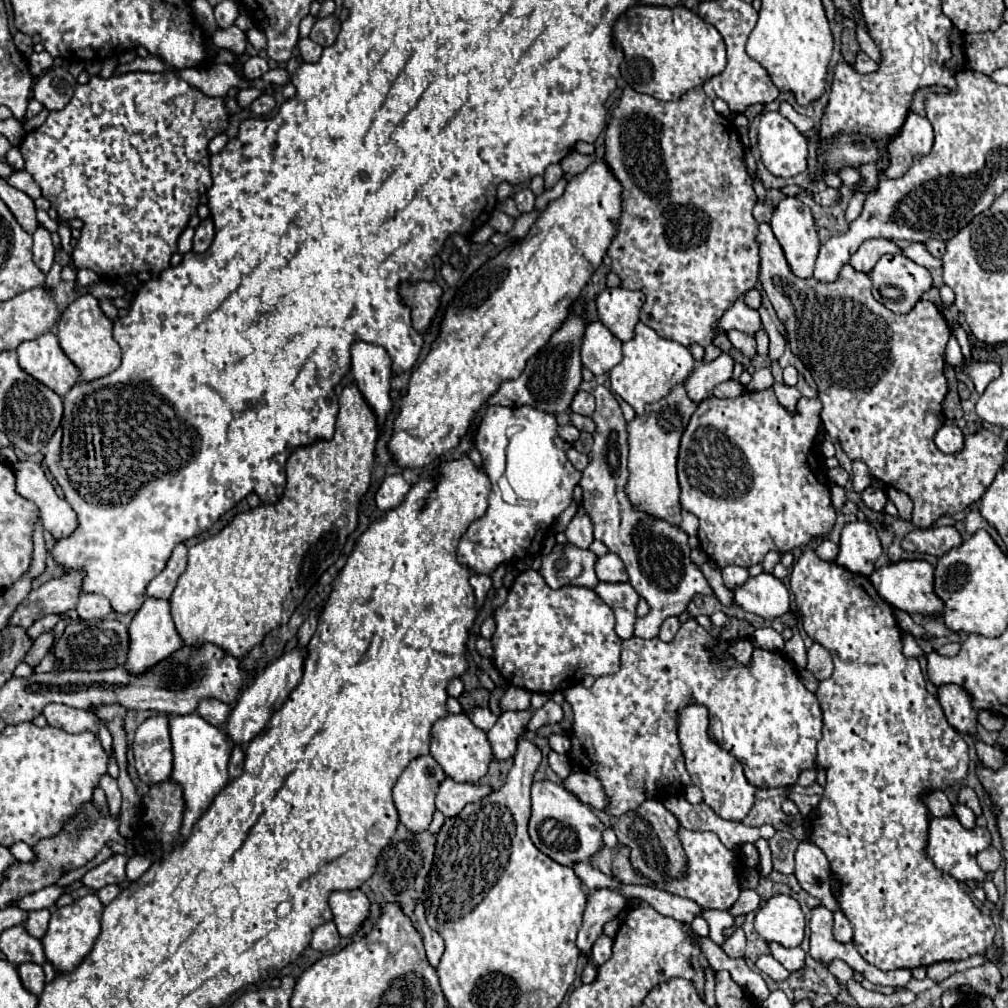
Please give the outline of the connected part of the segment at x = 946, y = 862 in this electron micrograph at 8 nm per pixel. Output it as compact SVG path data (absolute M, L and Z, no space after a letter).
M935 817L929 823L929 839L927 839L927 855L933 859L935 867L949 873L957 881L985 881L985 873L979 869L975 857L979 851L991 845L991 835L983 827L965 829L955 817Z

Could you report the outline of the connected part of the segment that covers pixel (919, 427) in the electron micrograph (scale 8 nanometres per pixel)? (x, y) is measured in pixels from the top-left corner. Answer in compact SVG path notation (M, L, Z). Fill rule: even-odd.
M759 223L759 257L761 257L759 281L761 281L761 285L763 285L763 289L765 289L765 293L767 293L769 301L771 301L771 305L775 307L779 321L781 321L781 323L785 325L785 329L787 329L789 349L793 351L793 355L797 355L797 357L805 363L805 367L811 371L811 375L813 375L813 379L815 379L815 383L817 383L817 389L819 389L817 399L821 401L821 419L823 419L823 427L825 427L825 431L829 433L829 437L839 439L839 443L841 443L843 451L849 455L849 459L859 459L859 461L863 461L863 463L869 467L869 471L871 471L873 477L877 477L879 481L887 483L887 485L891 485L891 487L895 487L895 489L899 489L899 491L903 491L903 493L907 493L907 495L911 497L911 501L913 501L911 523L913 523L915 527L929 527L929 525L933 525L941 515L953 515L953 513L963 511L965 507L973 505L977 499L981 499L981 495L983 495L985 489L991 485L995 473L999 471L999 467L1001 467L1003 461L1005 461L1005 443L1003 443L997 435L993 435L993 433L989 433L989 431L985 431L985 429L977 431L975 435L969 435L969 437L965 439L963 451L959 451L957 455L945 455L945 453L939 451L937 445L933 443L933 437L935 437L937 429L943 425L943 407L941 407L941 403L943 403L943 399L945 399L945 395L947 395L947 379L945 379L945 375L943 375L943 367L945 367L945 345L947 345L947 339L949 339L949 333L951 333L947 321L945 321L943 315L937 311L937 307L935 307L931 301L919 301L919 303L913 307L911 313L907 313L907 315L895 315L893 311L889 311L887 307L883 307L879 301L875 301L875 297L871 295L871 279L869 279L869 275L867 275L867 273L861 273L861 271L855 271L849 263L845 263L845 265L841 267L839 279L833 281L833 283L821 283L821 281L817 281L815 277L799 279L799 277L793 275L793 271L791 271L791 267L789 267L789 263L787 263L787 259L785 259L785 255L783 255L783 249L781 249L779 241L775 239L775 235L773 235L769 223ZM867 377L879 377L879 379L873 383L873 381L867 381Z

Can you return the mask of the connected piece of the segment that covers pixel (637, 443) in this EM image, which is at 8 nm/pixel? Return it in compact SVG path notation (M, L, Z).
M677 385L673 391L645 407L643 415L637 415L627 423L629 433L629 479L625 493L635 511L643 511L655 519L663 519L671 525L681 523L679 483L677 483L677 451L679 439L695 411L695 403L687 399L685 387Z

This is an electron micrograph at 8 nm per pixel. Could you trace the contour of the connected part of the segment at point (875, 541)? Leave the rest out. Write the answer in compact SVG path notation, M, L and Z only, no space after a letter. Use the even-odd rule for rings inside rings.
M851 521L841 531L841 543L839 543L839 557L837 563L841 567L847 567L849 571L857 575L871 575L875 569L875 561L881 557L881 543L877 529L869 521Z

